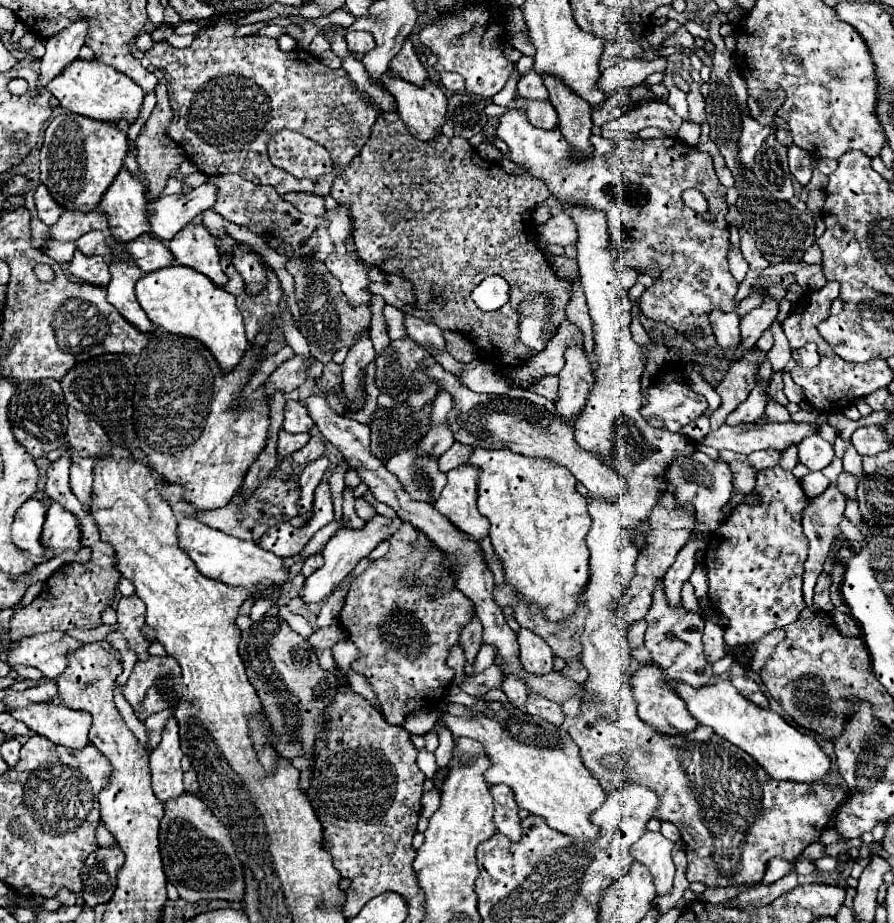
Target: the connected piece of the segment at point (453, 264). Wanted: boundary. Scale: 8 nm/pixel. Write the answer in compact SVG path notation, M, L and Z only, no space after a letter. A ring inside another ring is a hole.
M383 112L361 154L335 178L331 196L339 204L347 204L353 212L355 246L361 260L377 266L385 274L401 274L411 280L417 306L429 312L441 330L453 330L467 336L477 350L477 358L491 362L497 370L527 364L535 356L517 342L521 322L517 306L521 306L529 294L537 292L553 298L553 310L549 310L553 326L561 326L567 320L565 306L569 302L571 282L561 282L543 258L537 248L533 222L535 206L549 198L547 186L529 174L513 176L497 162L483 160L465 138L447 138L441 134L433 142L417 142L395 112ZM493 274L499 274L509 282L511 298L499 310L485 312L473 304L471 292Z

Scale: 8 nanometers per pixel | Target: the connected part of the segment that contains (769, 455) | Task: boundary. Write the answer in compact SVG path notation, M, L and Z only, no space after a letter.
M763 450L763 452L753 452L749 454L755 470L763 470L763 468L771 468L771 466L777 466L779 464L779 458L781 458L781 452L777 450Z

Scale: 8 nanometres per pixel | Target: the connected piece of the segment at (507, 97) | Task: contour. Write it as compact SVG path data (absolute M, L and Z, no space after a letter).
M509 80L509 82L505 84L505 88L503 88L499 94L495 94L495 96L493 96L493 104L501 104L501 106L509 104L509 102L511 102L511 100L517 96L515 88L517 88L517 82Z

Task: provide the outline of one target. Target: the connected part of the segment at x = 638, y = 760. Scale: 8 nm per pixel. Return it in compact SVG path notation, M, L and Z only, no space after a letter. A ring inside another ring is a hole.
M575 206L573 210L565 210L569 212L569 216L573 218L573 222L577 224L577 230L579 230L579 240L577 240L577 264L579 264L579 276L581 276L581 284L585 288L585 296L587 296L587 308L589 308L589 316L593 320L593 342L595 342L595 362L597 366L593 368L593 390L589 392L589 402L585 402L585 410L581 410L581 414L577 414L577 418L573 420L573 432L575 432L575 438L577 438L577 444L585 450L585 452L593 452L593 454L599 454L603 460L611 462L613 470L625 478L625 486L627 486L627 492L617 498L617 502L599 502L597 498L589 498L587 496L587 502L589 502L589 516L591 516L591 530L587 534L587 546L589 546L589 552L591 552L591 558L589 558L589 572L591 572L591 580L589 580L589 590L585 592L585 600L587 600L587 608L589 608L589 616L587 616L587 622L585 622L585 630L583 630L583 636L581 636L581 642L583 642L583 654L581 654L581 662L583 666L587 668L589 672L589 680L585 682L585 688L597 696L601 696L601 704L583 704L581 706L581 716L577 718L565 718L563 722L563 730L577 742L577 746L583 750L583 764L585 768L589 768L589 772L599 780L599 784L603 786L605 794L609 794L609 790L617 790L621 786L625 786L625 782L639 782L641 786L649 786L653 788L653 792L657 792L657 796L661 796L661 806L657 806L657 814L653 814L653 818L661 820L661 822L671 822L679 828L679 834L681 834L681 840L685 844L685 854L687 854L687 880L689 882L703 882L707 888L727 888L727 886L753 886L757 882L763 880L763 874L765 874L765 868L767 868L767 862L775 856L779 858L785 858L785 860L791 860L795 856L799 856L803 852L805 846L813 844L819 840L823 828L827 826L827 822L831 820L833 812L837 810L839 805L845 801L847 798L848 791L825 782L777 782L773 778L769 778L765 774L765 770L749 756L745 754L741 748L729 744L725 738L717 736L713 730L709 730L707 726L699 726L697 730L689 732L689 734L683 734L683 736L663 736L663 734L657 734L651 726L647 726L639 716L637 716L637 702L635 698L631 696L631 688L627 686L627 676L625 676L625 668L629 666L631 662L631 656L629 656L629 646L627 646L627 630L619 626L619 622L613 620L613 600L627 588L629 580L633 578L633 572L635 572L635 560L637 560L637 546L633 546L633 538L635 538L635 532L637 532L637 526L641 526L641 522L645 522L653 510L653 506L659 502L663 490L665 490L665 466L669 466L669 462L673 462L673 458L681 458L681 456L689 456L695 452L695 444L693 440L681 436L681 434L671 434L667 430L657 430L653 426L649 426L643 416L641 416L641 406L643 406L643 396L641 396L641 376L645 372L645 354L641 350L639 344L633 342L631 338L631 330L629 330L629 324L631 324L631 302L629 302L629 288L637 282L637 272L635 270L627 270L627 268L621 268L617 264L617 252L611 248L611 242L609 242L609 232L607 232L607 222L605 222L605 214L603 212L595 212L595 210L589 210L589 208L583 208L583 206ZM607 754L619 754L623 756L623 760L627 762L625 770L623 772L613 772L613 770L605 770L601 764L599 764L599 758L607 756Z

